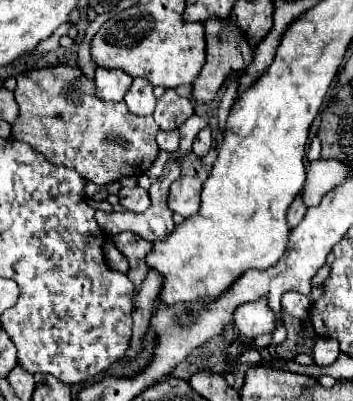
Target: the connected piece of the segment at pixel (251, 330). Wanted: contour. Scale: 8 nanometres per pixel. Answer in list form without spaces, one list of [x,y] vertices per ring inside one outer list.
[[[264,300],[244,302],[234,312],[234,330],[238,336],[254,340],[260,334],[270,334],[276,326],[276,318]]]

